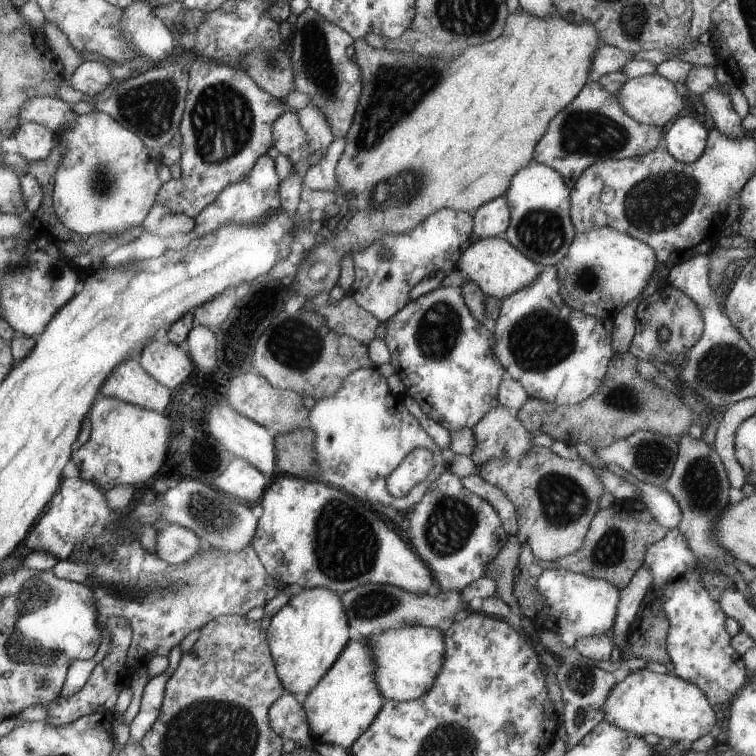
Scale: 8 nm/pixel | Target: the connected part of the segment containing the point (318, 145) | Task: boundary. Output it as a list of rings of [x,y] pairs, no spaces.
[[[312,103],[295,114],[298,116],[300,126],[304,128],[310,154],[314,154],[319,150],[326,150],[334,141],[328,120],[312,106]]]

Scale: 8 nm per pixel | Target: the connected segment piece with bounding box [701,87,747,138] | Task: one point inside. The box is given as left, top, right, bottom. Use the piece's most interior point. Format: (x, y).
(718, 103)

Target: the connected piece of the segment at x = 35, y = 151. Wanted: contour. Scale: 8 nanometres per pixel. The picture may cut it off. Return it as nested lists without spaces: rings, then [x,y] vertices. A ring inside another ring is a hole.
[[[36,122],[22,123],[14,132],[19,156],[37,162],[45,160],[58,144],[57,134]]]

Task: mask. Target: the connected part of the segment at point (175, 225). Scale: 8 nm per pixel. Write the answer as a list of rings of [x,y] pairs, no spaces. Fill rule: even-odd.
[[[154,204],[149,216],[142,222],[142,230],[152,235],[168,237],[193,231],[195,220],[186,214],[176,214],[167,206]]]

